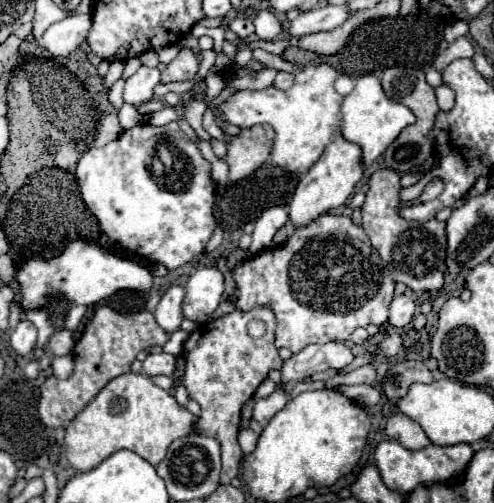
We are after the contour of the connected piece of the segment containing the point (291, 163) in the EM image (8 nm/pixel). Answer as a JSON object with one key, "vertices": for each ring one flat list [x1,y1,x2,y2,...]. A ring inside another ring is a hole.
{"vertices":[[328,64,306,66,302,72,294,76,294,84,288,90,276,90,274,86,250,92,238,90,234,92,222,106,220,112,228,124,236,124,240,128,250,128,254,124,270,124,276,130,272,160,274,166,280,166,292,174,304,174,310,166,320,158,328,142,332,142,336,130,342,124,342,96,334,90,336,70]]}

